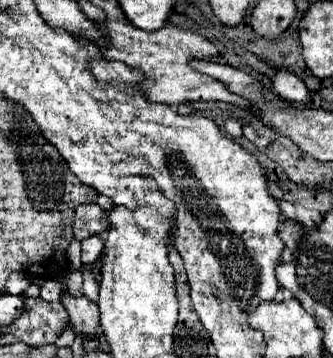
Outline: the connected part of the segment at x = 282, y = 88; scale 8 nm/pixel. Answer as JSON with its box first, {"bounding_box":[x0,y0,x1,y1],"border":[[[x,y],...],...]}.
{"bounding_box":[274,71,312,105],"border":[[[278,71],[274,75],[274,91],[292,105],[308,105],[312,99],[306,85],[296,75],[286,71]]]}

